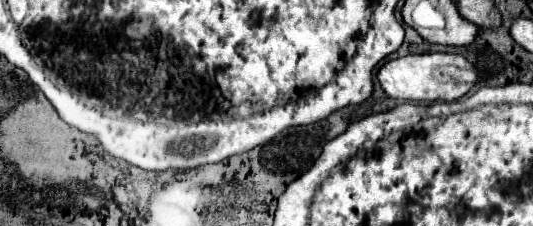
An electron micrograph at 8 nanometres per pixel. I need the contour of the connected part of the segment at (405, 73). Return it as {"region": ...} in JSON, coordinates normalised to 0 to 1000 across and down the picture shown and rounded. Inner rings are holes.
{"region":[[[816,230],[816,239],[767,239],[745,265],[730,265],[726,283],[715,292],[715,310],[707,319],[707,354],[715,372],[715,389],[722,398],[726,425],[745,434],[745,442],[771,442],[771,451],[816,451],[816,442],[861,442],[869,434],[880,398],[884,372],[824,372],[812,345],[812,310],[824,292],[857,292],[857,301],[872,301],[872,310],[891,310],[891,292],[884,274],[876,274],[865,239],[835,239],[835,230]]]}

